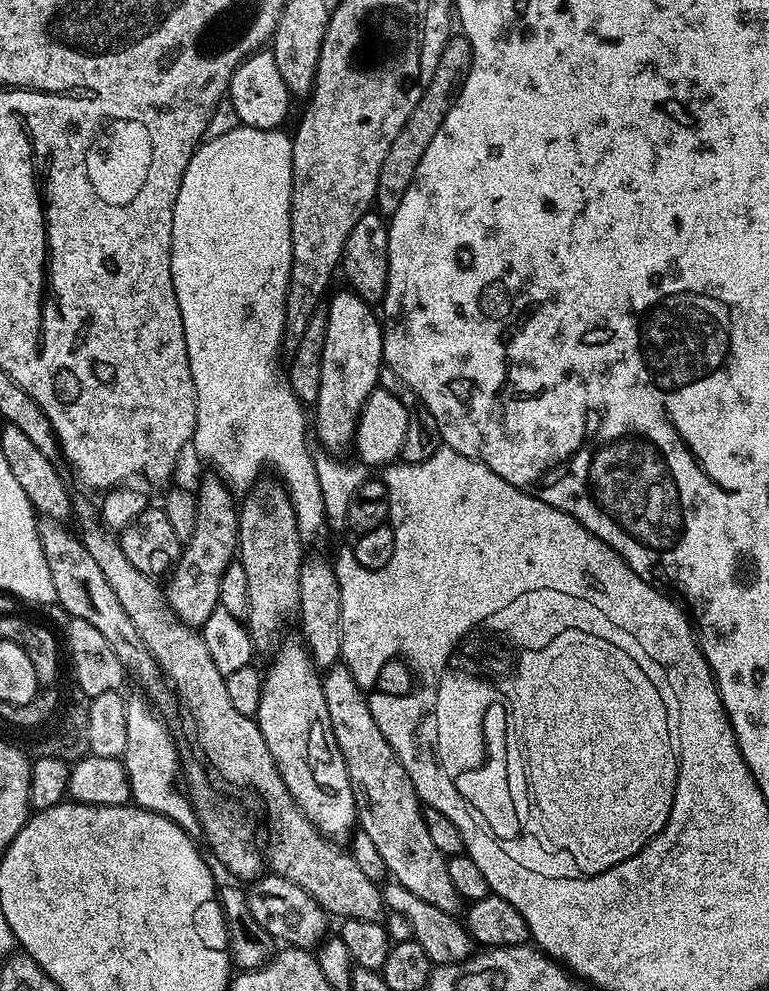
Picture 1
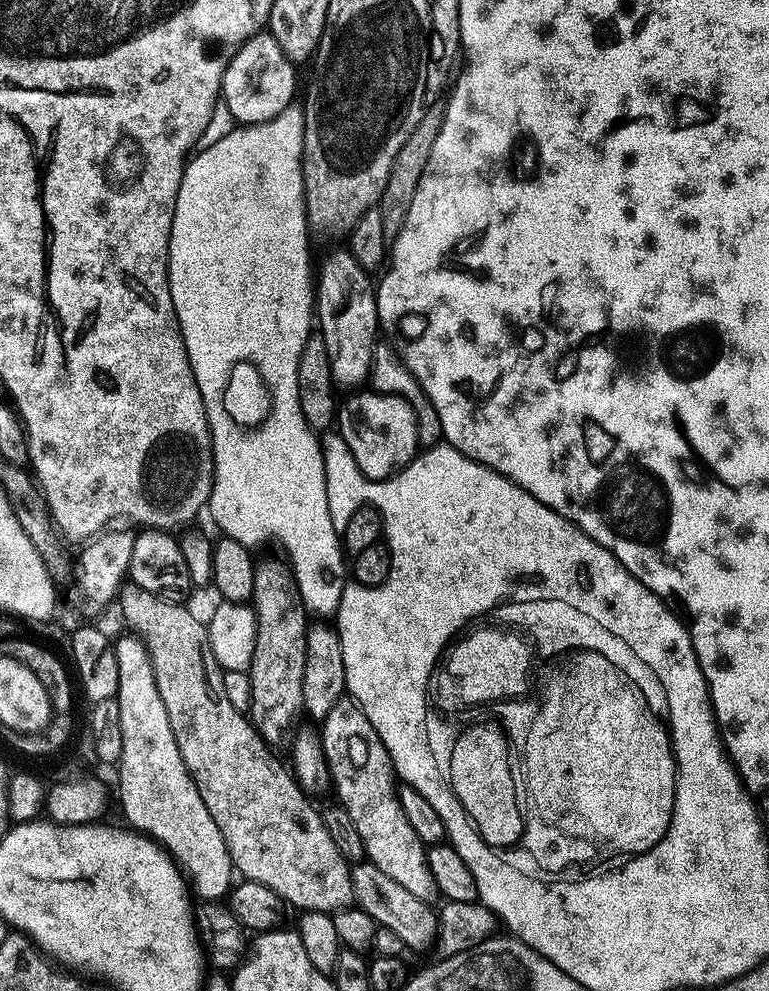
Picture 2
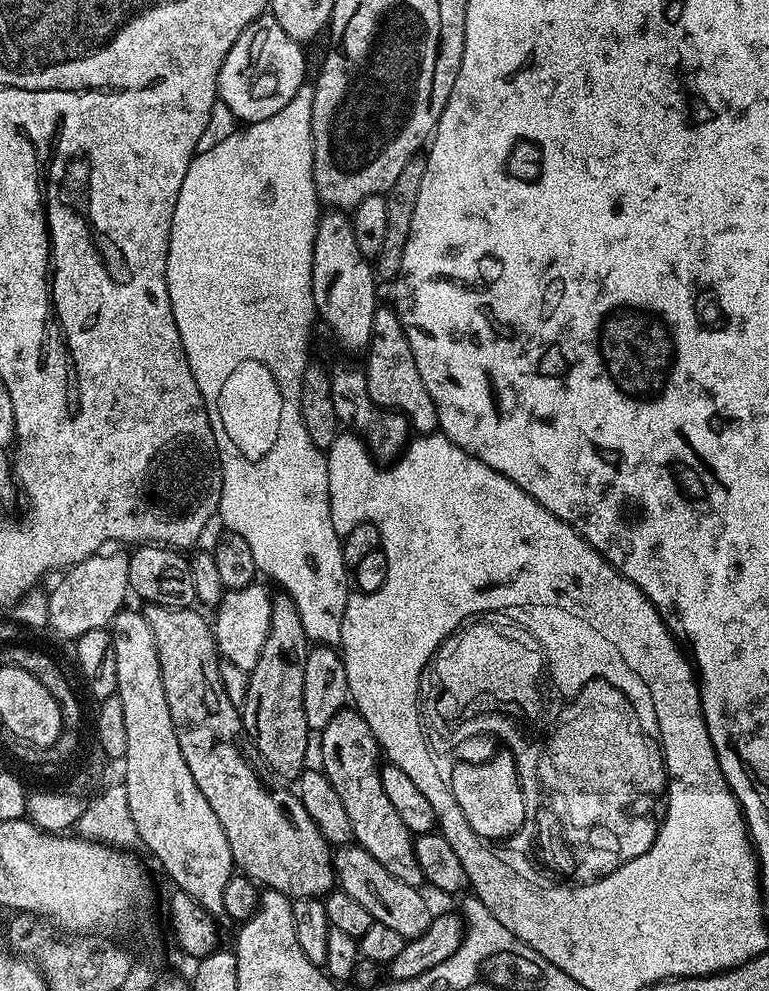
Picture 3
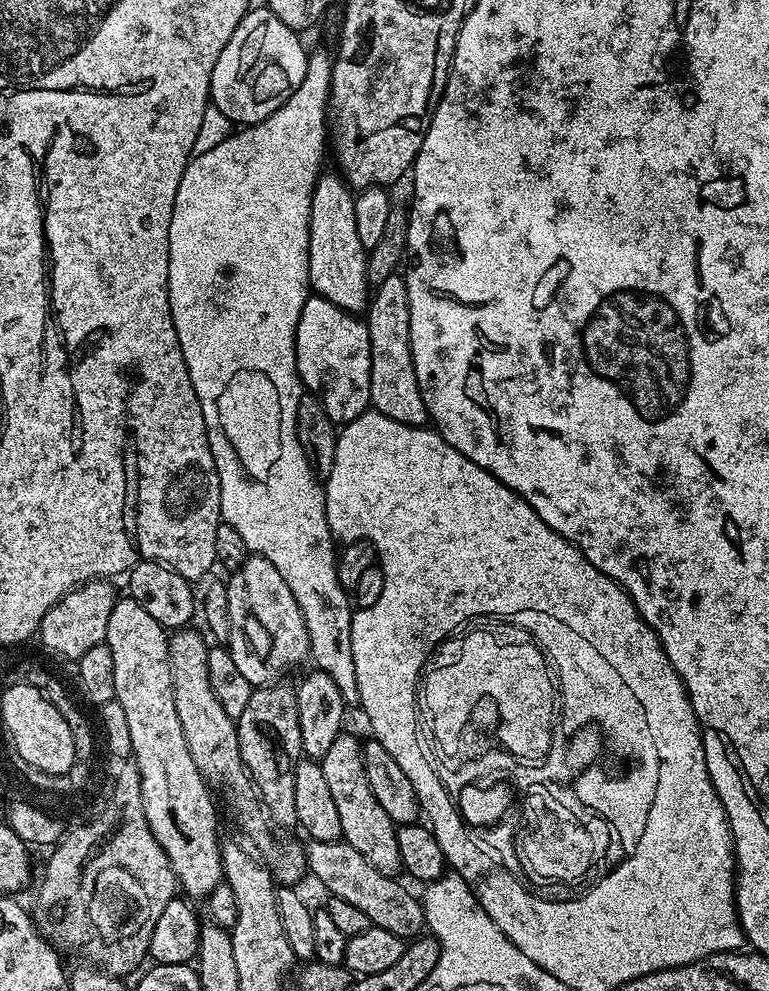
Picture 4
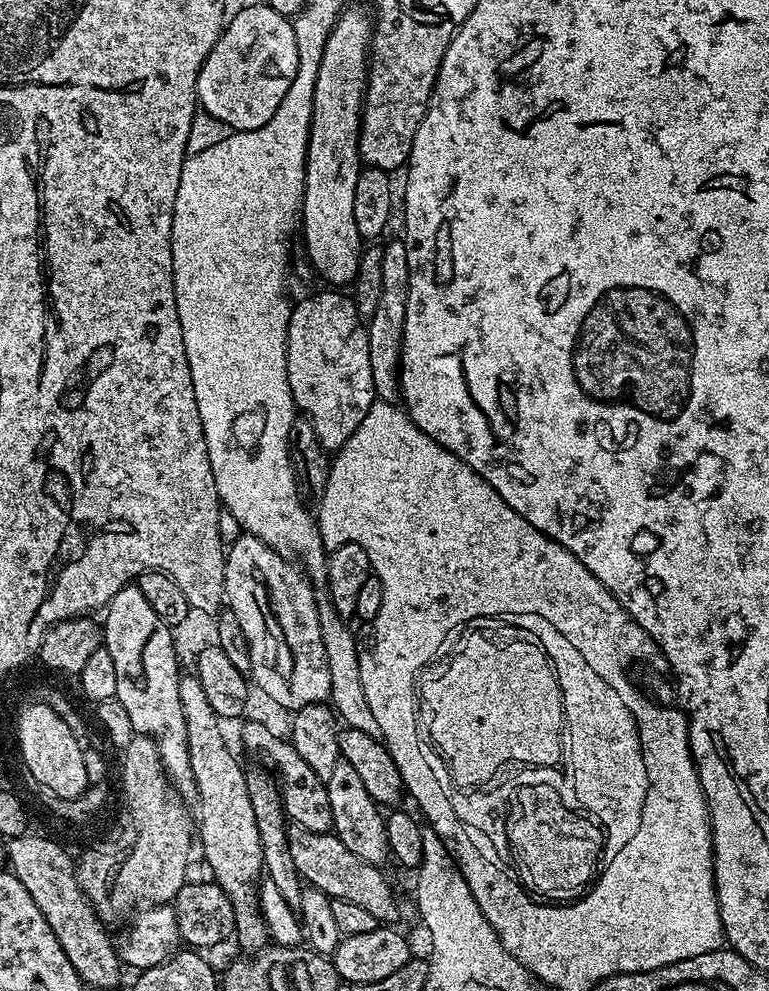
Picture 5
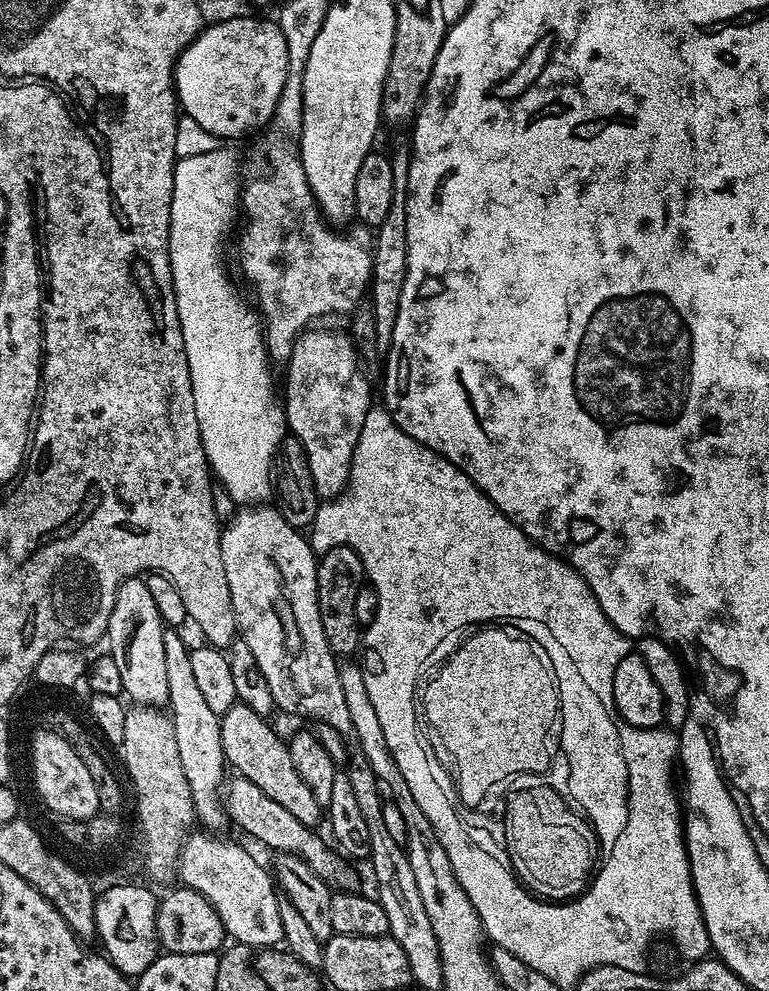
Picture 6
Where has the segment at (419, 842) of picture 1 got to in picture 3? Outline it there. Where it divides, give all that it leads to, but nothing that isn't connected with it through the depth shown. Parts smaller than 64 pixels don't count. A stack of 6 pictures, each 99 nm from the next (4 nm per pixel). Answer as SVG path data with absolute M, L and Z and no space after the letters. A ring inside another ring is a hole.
M346 706L330 720L319 736L319 767L326 778L330 778L330 786L334 786L338 798L342 798L342 807L350 817L353 841L368 851L398 882L419 889L424 884L424 875L412 849L414 836L402 818L398 818L394 806L390 806L386 790L382 790L382 753L366 718Z

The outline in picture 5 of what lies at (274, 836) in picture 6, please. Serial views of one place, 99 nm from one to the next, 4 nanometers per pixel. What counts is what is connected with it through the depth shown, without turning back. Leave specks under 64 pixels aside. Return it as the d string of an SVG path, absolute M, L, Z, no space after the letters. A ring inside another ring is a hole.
M289 825L288 841L295 869L313 888L333 899L357 903L374 916L377 923L392 924L398 916L398 902L389 882L377 865L363 862L351 853L335 833L308 831L304 827Z

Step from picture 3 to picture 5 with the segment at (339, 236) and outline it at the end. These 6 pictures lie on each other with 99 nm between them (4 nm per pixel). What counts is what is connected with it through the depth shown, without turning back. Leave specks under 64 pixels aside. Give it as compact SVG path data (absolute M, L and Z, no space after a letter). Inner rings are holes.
M347 19L337 20L332 27L332 33L328 35L328 41L324 47L324 57L322 66L318 70L318 82L314 88L314 106L312 107L312 125L308 135L308 161L304 167L304 210L302 213L302 236L304 232L304 244L308 247L308 256L312 259L312 264L316 267L316 272L324 280L329 280L329 285L342 286L338 284L351 285L355 281L360 269L360 258L362 255L362 237L358 226L354 226L354 190L358 186L358 178L362 171L362 161L360 158L360 121L362 119L362 109L366 95L366 85L368 83L368 69L366 67L366 57L370 52L370 41L372 39L372 28L364 24L347 24Z

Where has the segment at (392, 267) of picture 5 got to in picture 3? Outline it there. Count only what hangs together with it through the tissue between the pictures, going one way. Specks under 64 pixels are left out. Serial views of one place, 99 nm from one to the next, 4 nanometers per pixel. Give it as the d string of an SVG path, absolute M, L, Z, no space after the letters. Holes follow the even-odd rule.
M382 304L376 308L371 326L371 342L366 349L366 355L364 373L367 392L373 403L384 410L397 410L411 422L419 435L433 435L439 429L437 407L418 373L399 313L393 307Z

